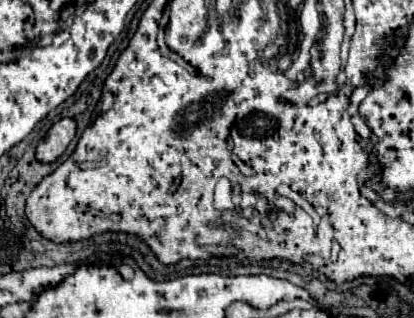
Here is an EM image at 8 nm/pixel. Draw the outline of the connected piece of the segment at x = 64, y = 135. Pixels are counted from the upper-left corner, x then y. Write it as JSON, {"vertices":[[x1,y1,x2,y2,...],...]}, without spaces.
{"vertices":[[61,119,57,121,49,131,47,135,39,141,37,145,37,159,41,163,51,163,55,161,59,155,63,155,63,151,67,149,67,145,71,143,71,139,75,137,75,131,77,131,77,125,75,125,75,119]]}

